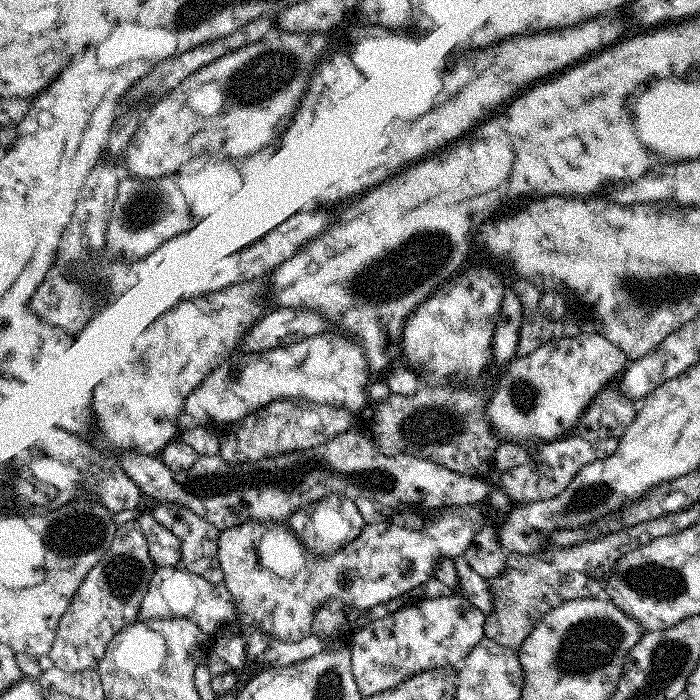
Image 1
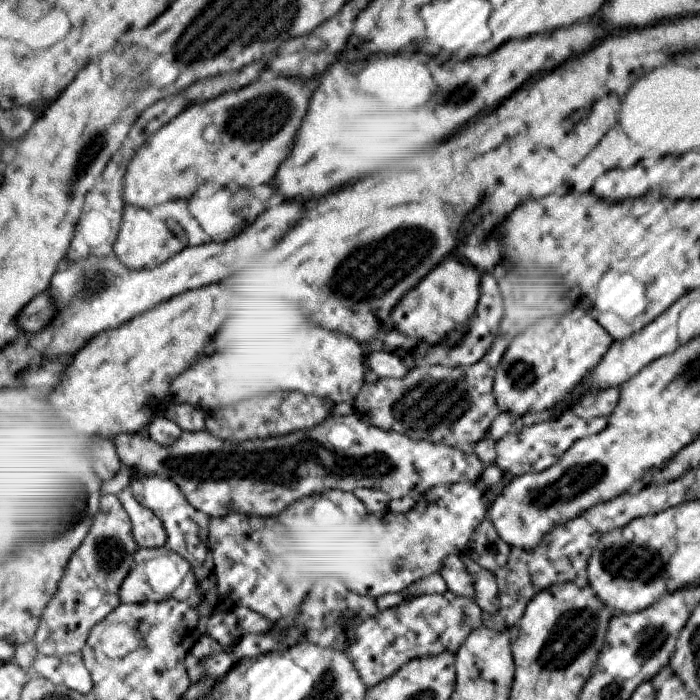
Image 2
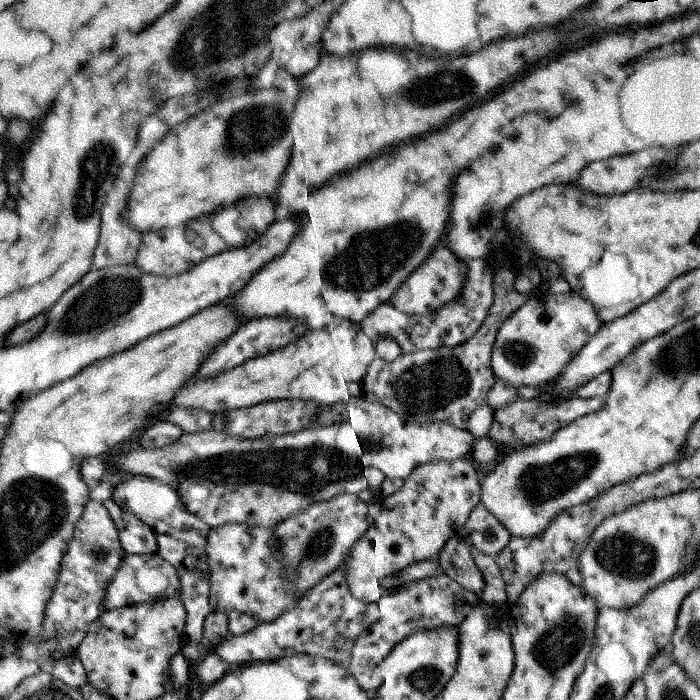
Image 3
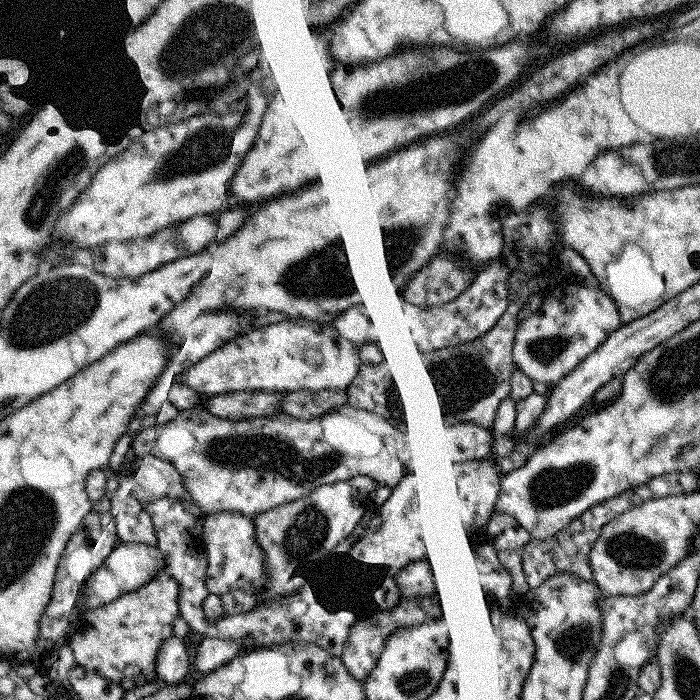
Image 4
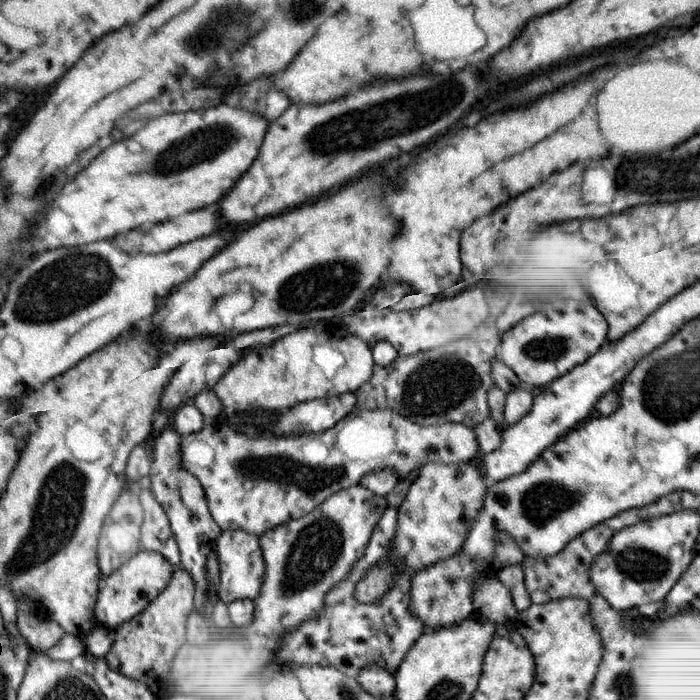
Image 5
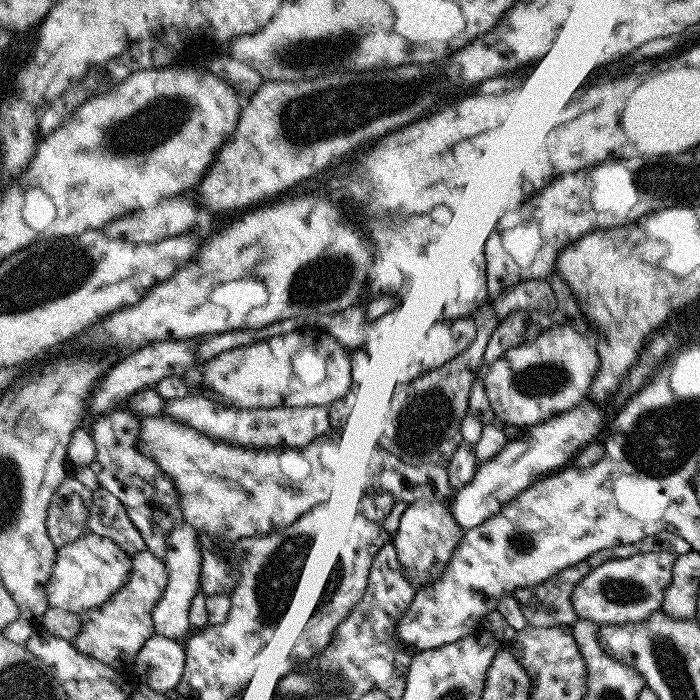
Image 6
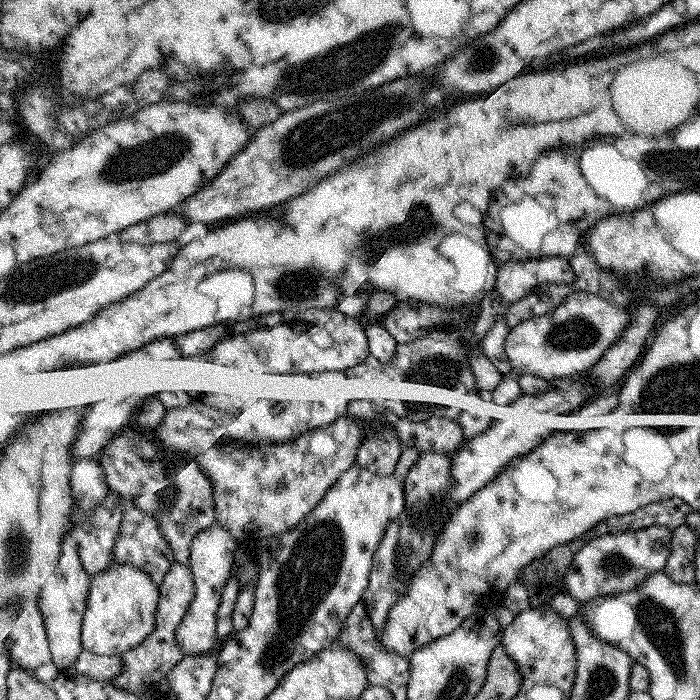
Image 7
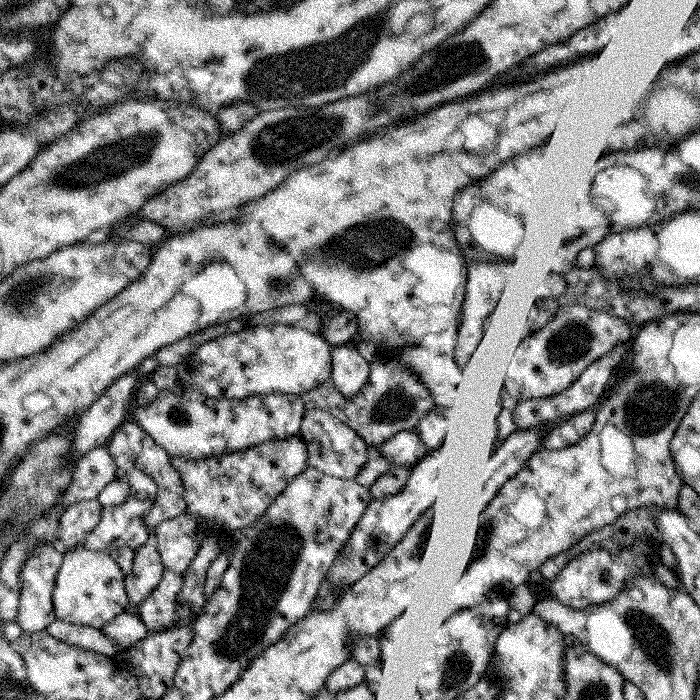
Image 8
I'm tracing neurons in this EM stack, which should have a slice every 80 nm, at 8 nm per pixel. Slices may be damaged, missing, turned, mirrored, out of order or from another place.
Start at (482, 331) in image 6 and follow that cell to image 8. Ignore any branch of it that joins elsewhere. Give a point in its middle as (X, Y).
(395, 401)

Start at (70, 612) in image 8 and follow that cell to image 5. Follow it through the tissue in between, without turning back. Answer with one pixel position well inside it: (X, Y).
(141, 581)

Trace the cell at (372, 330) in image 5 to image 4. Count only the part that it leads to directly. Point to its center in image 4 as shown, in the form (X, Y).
(471, 317)

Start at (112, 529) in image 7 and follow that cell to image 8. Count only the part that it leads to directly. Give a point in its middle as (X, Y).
(79, 520)

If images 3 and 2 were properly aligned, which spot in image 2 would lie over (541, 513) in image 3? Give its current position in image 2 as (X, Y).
(542, 529)

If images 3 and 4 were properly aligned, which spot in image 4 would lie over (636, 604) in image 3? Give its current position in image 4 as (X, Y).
(654, 590)

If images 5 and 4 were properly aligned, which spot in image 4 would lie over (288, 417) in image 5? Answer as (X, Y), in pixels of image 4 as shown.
(270, 404)

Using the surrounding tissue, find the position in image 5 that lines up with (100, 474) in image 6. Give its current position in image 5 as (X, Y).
(150, 491)

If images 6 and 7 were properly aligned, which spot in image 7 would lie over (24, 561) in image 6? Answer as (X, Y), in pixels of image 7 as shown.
(57, 603)

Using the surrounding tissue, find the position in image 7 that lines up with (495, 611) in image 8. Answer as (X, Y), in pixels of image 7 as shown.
(495, 614)

